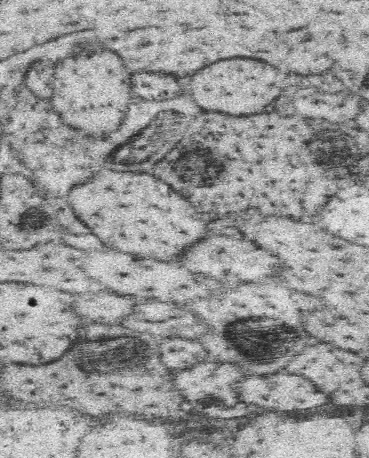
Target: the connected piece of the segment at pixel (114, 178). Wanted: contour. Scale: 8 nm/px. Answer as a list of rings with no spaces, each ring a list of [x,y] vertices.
[[[106,171],[100,173],[94,181],[89,182],[82,191],[76,191],[68,197],[67,203],[76,209],[74,213],[78,215],[78,219],[84,219],[82,223],[88,225],[102,241],[104,247],[112,249],[112,251],[122,251],[125,254],[134,254],[148,259],[165,262],[168,264],[180,263],[182,256],[186,253],[195,239],[202,236],[202,221],[198,219],[196,211],[192,209],[192,205],[188,205],[188,201],[178,195],[176,191],[172,191],[172,185],[166,183],[164,179],[156,177],[156,175],[148,175],[148,173],[134,173],[134,171]]]

